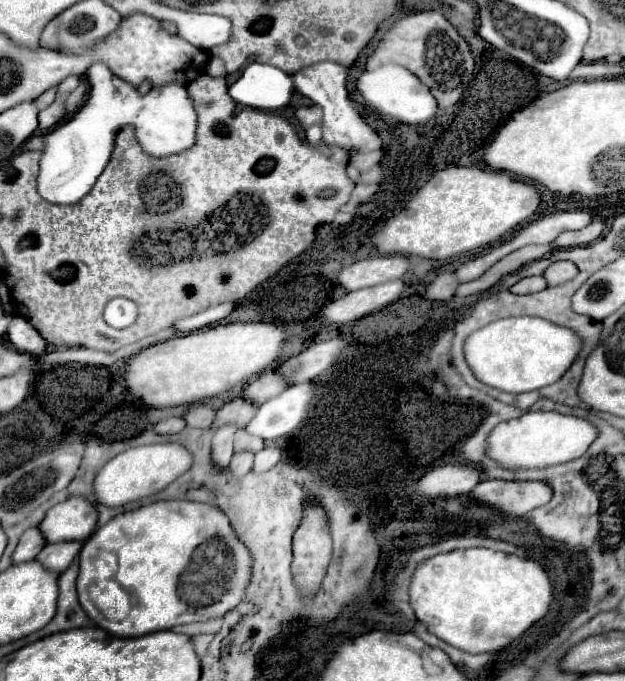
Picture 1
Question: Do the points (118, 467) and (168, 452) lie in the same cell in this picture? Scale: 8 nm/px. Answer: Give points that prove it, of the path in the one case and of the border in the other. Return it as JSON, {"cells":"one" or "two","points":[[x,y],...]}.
{"cells":"one","points":[[132,457],[163,452]]}

